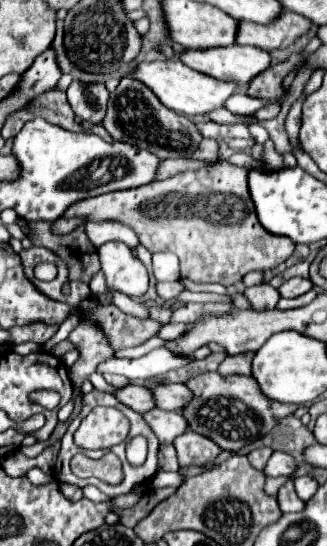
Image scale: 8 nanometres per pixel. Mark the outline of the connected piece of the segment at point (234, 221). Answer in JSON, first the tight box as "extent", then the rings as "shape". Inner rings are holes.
{"extent":[64,162,294,286],"shape":[[[216,162],[214,166],[202,168],[198,172],[180,172],[172,178],[156,180],[140,188],[108,192],[96,198],[78,200],[70,208],[66,208],[64,216],[86,218],[90,222],[106,222],[106,220],[122,222],[138,234],[142,246],[146,246],[150,252],[174,252],[180,258],[182,278],[200,284],[218,282],[222,286],[232,286],[252,270],[276,268],[294,250],[294,244],[292,240],[288,240],[288,236],[272,236],[272,232],[262,228],[248,190],[248,170],[228,166],[226,162]]]}

